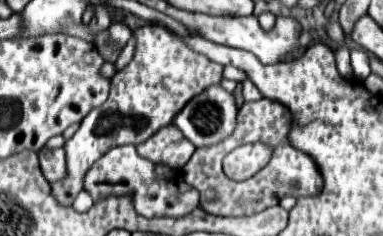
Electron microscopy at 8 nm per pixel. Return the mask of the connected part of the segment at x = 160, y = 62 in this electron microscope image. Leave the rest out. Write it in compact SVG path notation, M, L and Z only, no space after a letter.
M144 25L132 33L136 39L132 61L112 77L108 99L100 107L92 109L82 119L74 137L64 143L68 175L66 181L52 183L52 193L62 205L72 205L76 193L82 191L86 169L90 169L90 165L102 157L102 153L114 145L138 145L146 141L146 137L154 135L162 125L172 123L174 113L178 113L178 109L182 109L190 97L202 93L202 89L208 85L222 81L222 67L218 63L186 49L186 45L182 45L182 41L166 27Z

